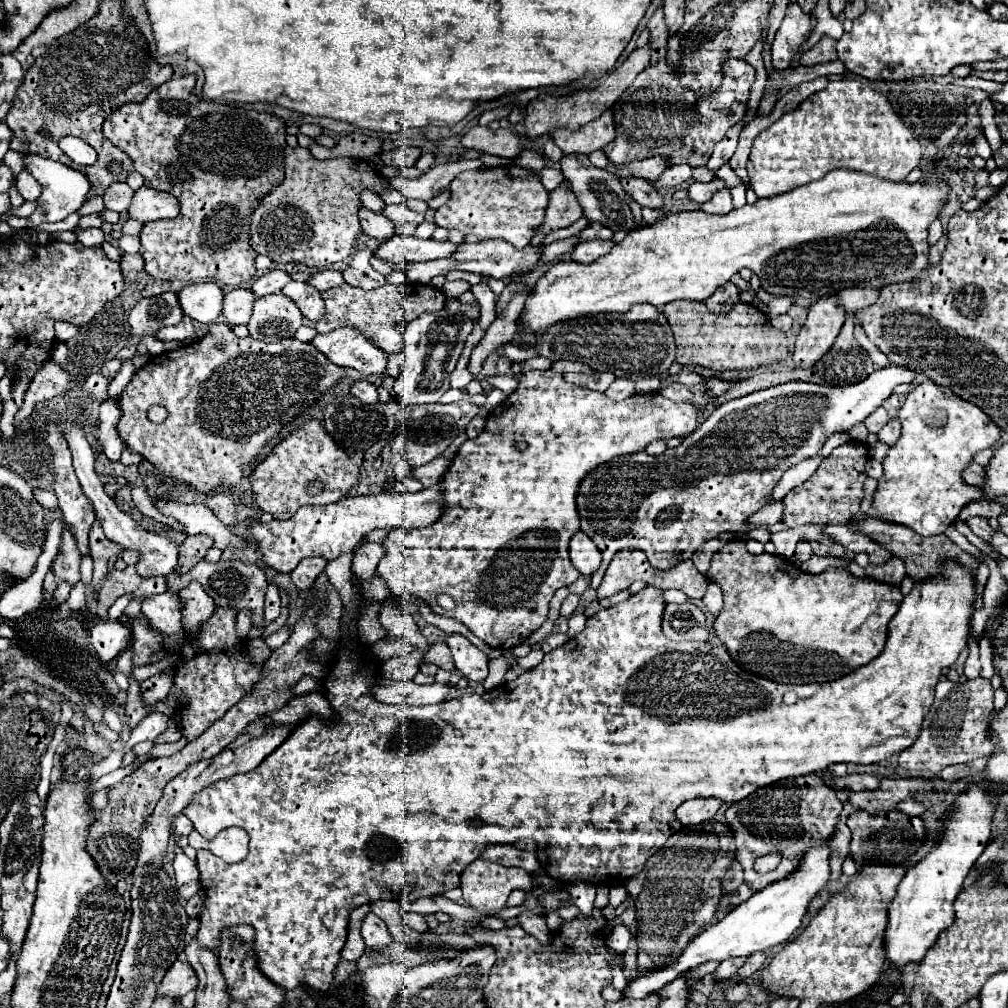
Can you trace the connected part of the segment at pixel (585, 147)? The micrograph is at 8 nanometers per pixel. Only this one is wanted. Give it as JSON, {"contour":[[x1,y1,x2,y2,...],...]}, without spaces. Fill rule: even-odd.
{"contour":[[611,108,605,114,601,114,597,120,589,122,587,126,581,126,577,130,559,128,553,134,555,144,563,150,563,154,589,154,589,152,601,150,615,136,617,132,615,132]]}

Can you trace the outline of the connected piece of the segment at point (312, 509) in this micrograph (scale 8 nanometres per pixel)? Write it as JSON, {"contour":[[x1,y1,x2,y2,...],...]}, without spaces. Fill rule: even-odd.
{"contour":[[441,486,425,488,417,494,381,492,375,496,343,496,341,500,325,506,301,506,289,520,273,520,269,524,249,522,249,536,255,544,255,552,263,562,277,572,293,572,299,560,309,556,321,556,335,560,345,552,353,552,363,534,375,528,423,528,437,520,441,514]]}

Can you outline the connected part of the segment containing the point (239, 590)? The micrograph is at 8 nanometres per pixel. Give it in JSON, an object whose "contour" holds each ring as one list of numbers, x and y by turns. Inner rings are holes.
{"contour":[[219,560,217,564,207,564,199,562,195,564,189,572,185,574,167,574,167,592,177,594,186,587,190,581,196,580,203,586,203,590,213,596,215,606,227,606,227,608,237,608,237,610,249,610,251,612,251,624,259,626,263,624,263,596,269,586,265,572,261,566,251,564,251,562,241,562,241,560]]}

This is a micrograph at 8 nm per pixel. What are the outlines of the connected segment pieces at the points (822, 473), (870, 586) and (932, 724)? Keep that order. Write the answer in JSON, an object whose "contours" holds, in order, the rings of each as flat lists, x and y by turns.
{"contours":[[[847,442,837,446,817,468,817,472,799,487,785,496,785,514,783,522,787,528,797,528,805,524,849,524,859,514,861,500,844,500,844,498,863,498,865,494,865,464,869,460,869,450,863,442]],[[741,540,727,542,719,552,715,552,707,578,723,590,725,604,713,628,731,658,751,674,785,684,833,682,875,660,885,648,887,624,897,614,903,600,901,586,879,582,869,576,857,578,847,568,833,566,821,574,809,574,795,566,793,560,781,556,767,552,751,556]],[[987,678,965,680,959,690,943,690,943,682,935,686,935,702,923,720,921,732,913,746,899,754,899,766,905,770,939,774,945,766,967,764,979,756,989,756,993,744,987,740,989,714,993,712,993,686]]]}

